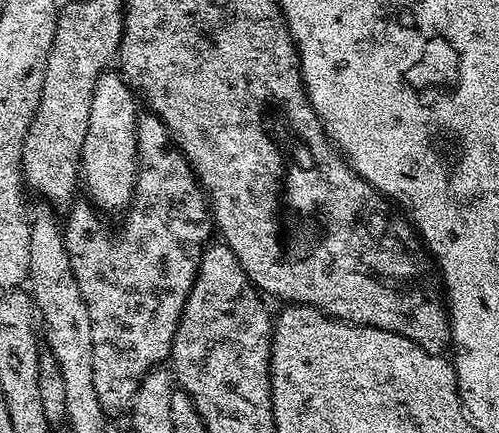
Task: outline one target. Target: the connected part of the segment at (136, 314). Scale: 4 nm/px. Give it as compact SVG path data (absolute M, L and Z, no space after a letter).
M154 114L148 115L148 117L147 121L144 119L138 125L138 180L135 183L133 207L126 213L126 216L128 216L127 221L123 224L123 229L120 232L110 232L103 225L101 218L103 216L90 203L79 204L80 202L75 202L72 203L69 211L66 213L66 216L68 215L67 224L65 220L65 231L63 234L63 241L67 243L67 253L73 266L73 274L77 278L77 286L81 290L81 298L85 298L85 306L89 310L89 318L91 319L93 390L97 390L97 402L101 404L101 410L108 417L119 416L122 412L124 414L130 413L134 406L135 395L147 373L152 369L158 369L164 362L170 361L171 347L179 329L179 320L183 316L183 308L187 305L187 299L191 296L191 288L195 285L195 277L199 275L199 261L203 259L203 253L212 239L212 237L210 238L211 230L213 234L213 217L207 193L203 191L203 186L199 183L199 177L195 175L195 170L187 161L186 156L173 143L172 133L167 131L166 124Z

